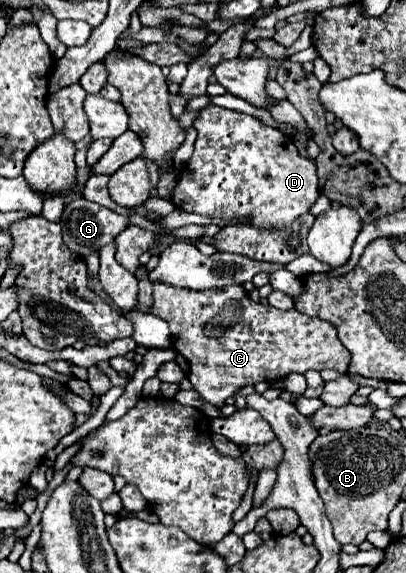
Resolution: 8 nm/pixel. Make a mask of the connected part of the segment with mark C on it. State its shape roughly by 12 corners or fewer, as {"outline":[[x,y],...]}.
{"outline":[[153,282],[193,388],[241,386],[333,368],[329,322],[253,302],[241,284]]}

